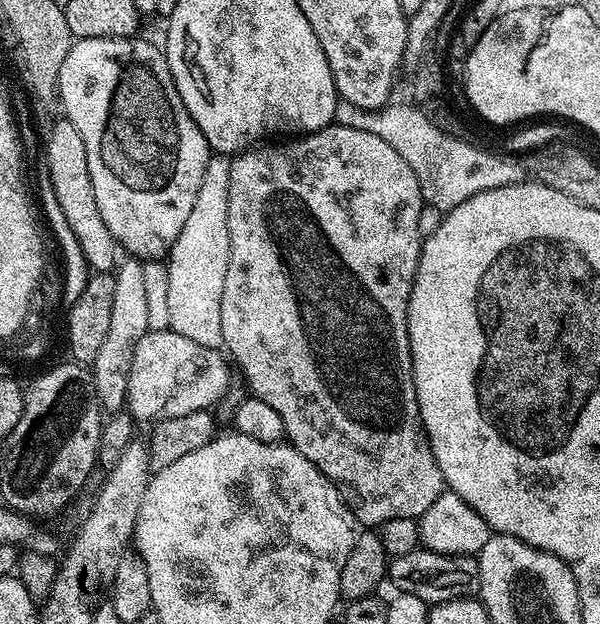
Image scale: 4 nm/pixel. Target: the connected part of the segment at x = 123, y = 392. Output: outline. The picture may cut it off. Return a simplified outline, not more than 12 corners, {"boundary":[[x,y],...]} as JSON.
{"boundary":[[144,263],[113,271],[109,332],[89,364],[100,407],[124,409],[134,346],[150,330]]}

